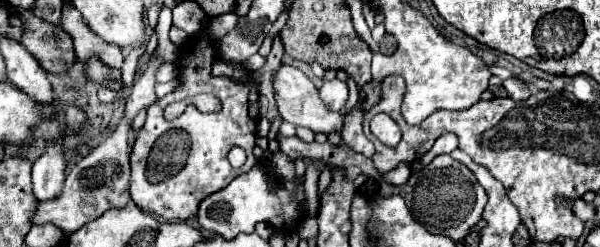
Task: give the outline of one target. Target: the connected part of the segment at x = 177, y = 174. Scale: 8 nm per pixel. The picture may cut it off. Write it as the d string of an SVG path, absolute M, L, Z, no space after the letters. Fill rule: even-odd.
M202 30L196 38L190 38L180 50L182 84L176 92L160 98L148 108L148 118L136 136L132 146L132 200L142 212L160 216L168 222L190 220L198 212L198 204L212 192L226 188L236 176L248 172L256 158L252 154L254 134L258 122L258 84L248 76L244 80L214 78L210 76L212 62L218 58L216 46ZM202 92L216 94L222 100L222 110L214 114L202 114L194 106L188 106L182 116L168 122L164 118L164 108L176 100L196 96ZM240 146L246 150L248 160L242 168L232 168L228 162L230 148Z

